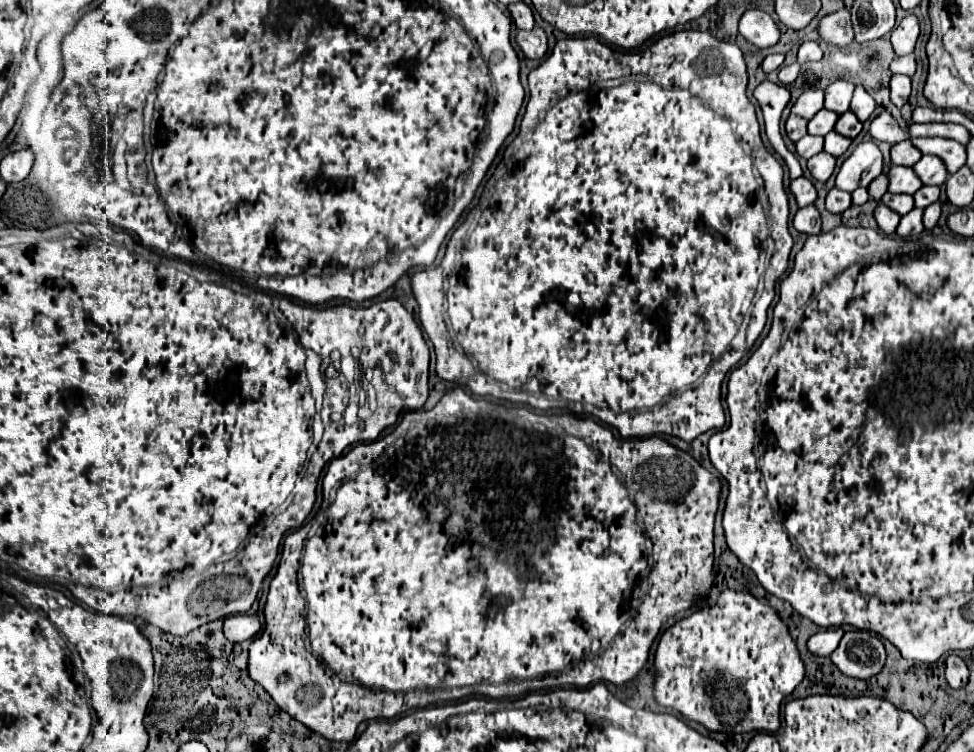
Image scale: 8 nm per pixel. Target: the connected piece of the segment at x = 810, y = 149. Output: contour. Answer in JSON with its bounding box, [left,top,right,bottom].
[796,135,824,159]

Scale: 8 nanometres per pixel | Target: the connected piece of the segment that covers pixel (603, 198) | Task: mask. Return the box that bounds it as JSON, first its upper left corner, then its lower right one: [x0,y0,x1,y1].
[412,29,792,441]

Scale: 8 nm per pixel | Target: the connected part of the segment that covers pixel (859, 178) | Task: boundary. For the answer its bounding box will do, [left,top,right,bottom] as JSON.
[836,143,882,191]

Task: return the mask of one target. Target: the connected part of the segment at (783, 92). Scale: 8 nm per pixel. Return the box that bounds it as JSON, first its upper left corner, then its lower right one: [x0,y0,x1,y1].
[754,81,802,179]

